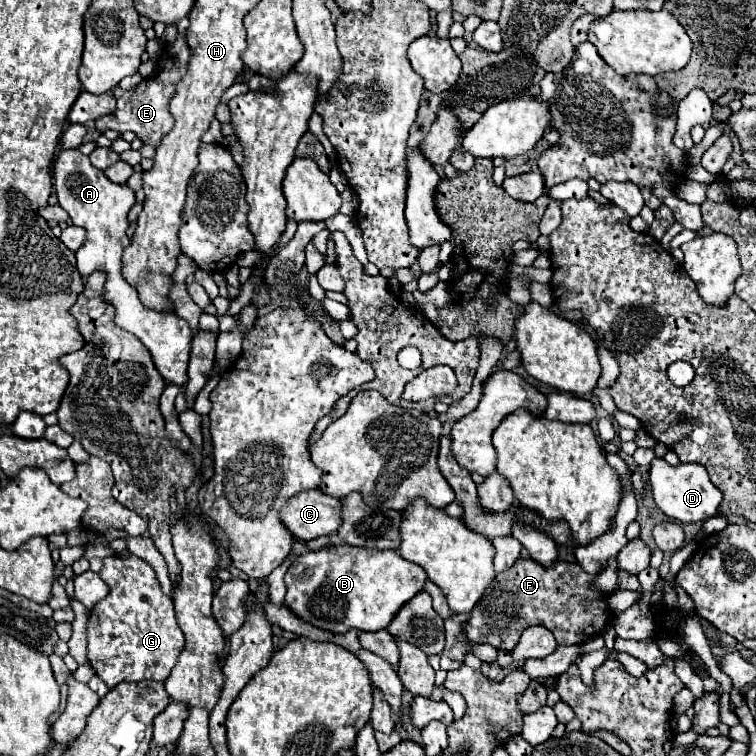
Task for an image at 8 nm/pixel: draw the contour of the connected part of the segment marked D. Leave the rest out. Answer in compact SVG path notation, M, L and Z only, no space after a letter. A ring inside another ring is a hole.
M655 457L649 465L649 485L653 491L655 505L671 519L677 519L681 523L699 523L703 519L709 519L717 513L719 501L723 499L723 493L709 481L707 471L701 465L689 463L689 465L669 465L665 459Z

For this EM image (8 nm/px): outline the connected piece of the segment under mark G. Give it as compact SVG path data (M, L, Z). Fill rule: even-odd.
M123 553L119 557L107 557L103 559L103 571L99 577L107 583L109 595L99 601L91 613L89 613L89 629L87 629L87 655L89 663L95 669L95 673L107 683L109 689L117 687L123 681L143 681L143 679L153 679L153 681L165 681L175 667L175 661L185 645L183 633L175 621L175 611L173 611L173 601L167 597L155 577L155 571L135 555Z

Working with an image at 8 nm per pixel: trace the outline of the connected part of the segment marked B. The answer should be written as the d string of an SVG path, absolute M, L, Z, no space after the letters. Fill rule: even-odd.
M339 543L291 561L285 573L285 605L303 621L333 633L347 633L349 629L379 631L387 629L399 609L423 591L425 581L427 573L419 565L405 561L397 551Z

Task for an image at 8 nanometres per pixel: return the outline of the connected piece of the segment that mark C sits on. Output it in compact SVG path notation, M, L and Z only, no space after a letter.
M319 489L303 491L287 501L279 513L281 523L299 541L311 541L321 535L333 535L339 527L339 499Z

